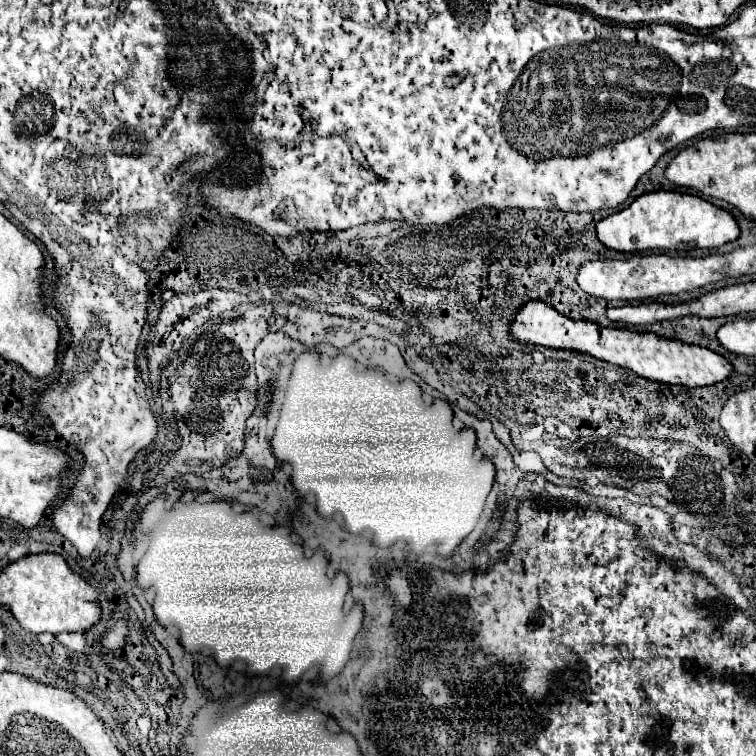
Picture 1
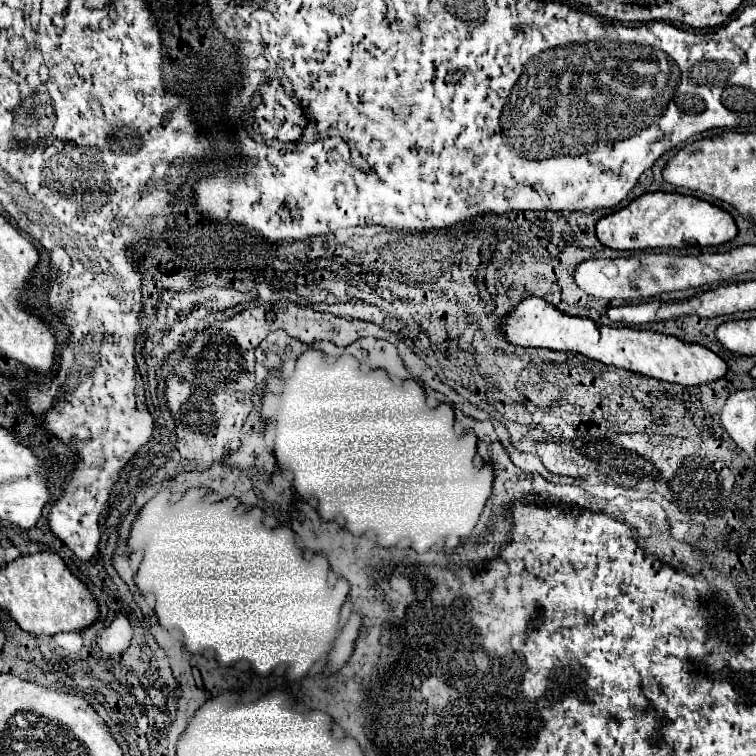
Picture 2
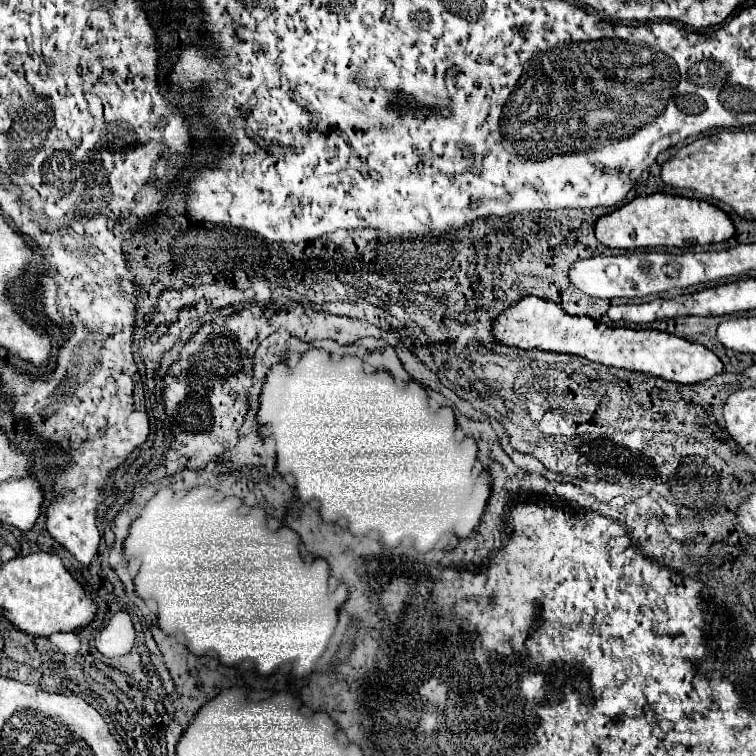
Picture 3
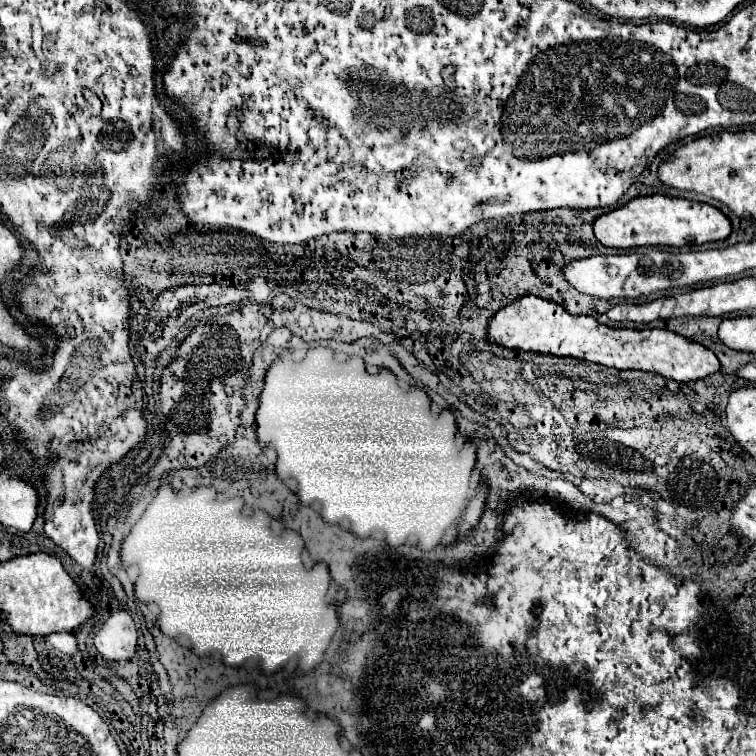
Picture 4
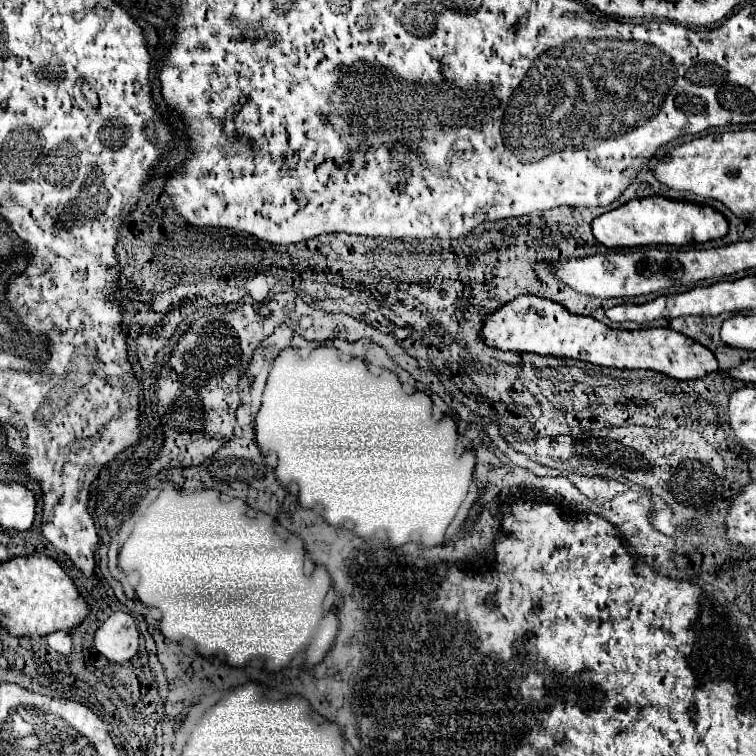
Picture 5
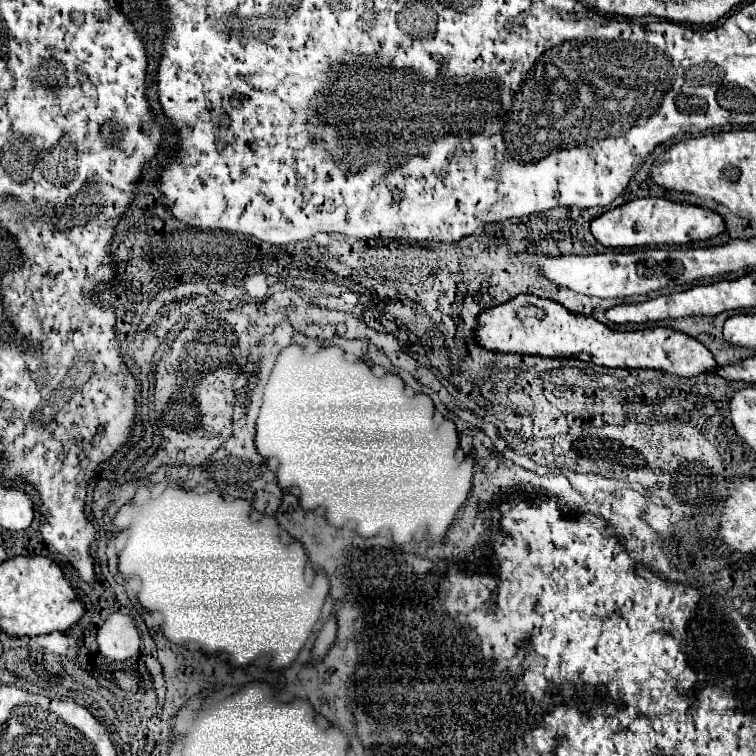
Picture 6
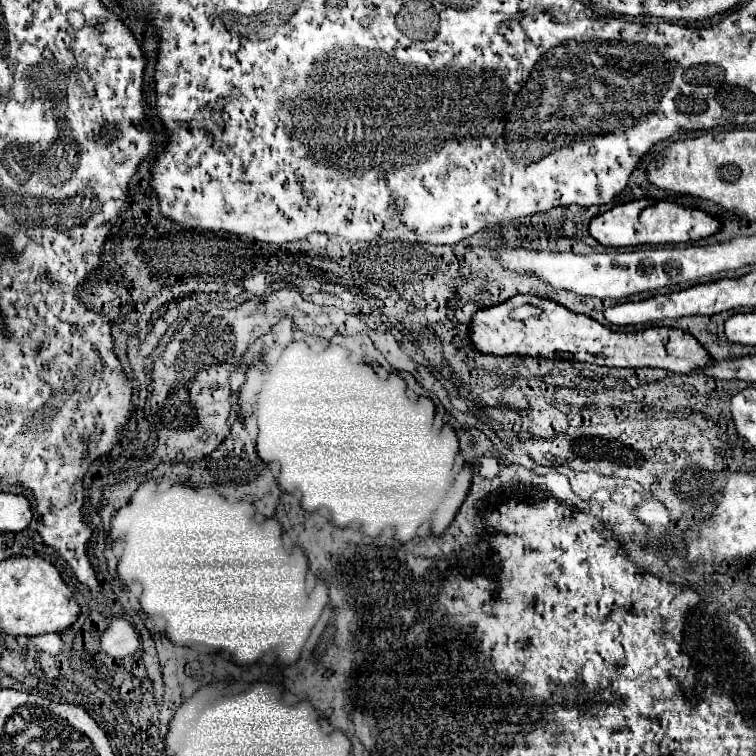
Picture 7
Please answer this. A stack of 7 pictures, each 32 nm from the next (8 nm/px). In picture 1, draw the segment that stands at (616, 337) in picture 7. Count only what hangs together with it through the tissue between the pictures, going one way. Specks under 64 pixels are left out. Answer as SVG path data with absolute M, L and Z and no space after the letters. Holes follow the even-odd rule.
M530 300L520 308L514 322L510 324L510 332L522 344L586 352L594 358L606 360L606 362L622 366L622 368L630 368L638 376L654 380L654 382L662 382L662 384L680 384L680 386L688 386L688 388L702 388L702 386L712 386L712 384L724 382L726 378L730 378L734 374L734 366L726 358L722 358L720 354L716 354L708 348L680 344L678 340L660 338L656 334L638 334L638 332L630 332L630 330L604 328L604 326L598 326L588 320L570 320L540 300Z

